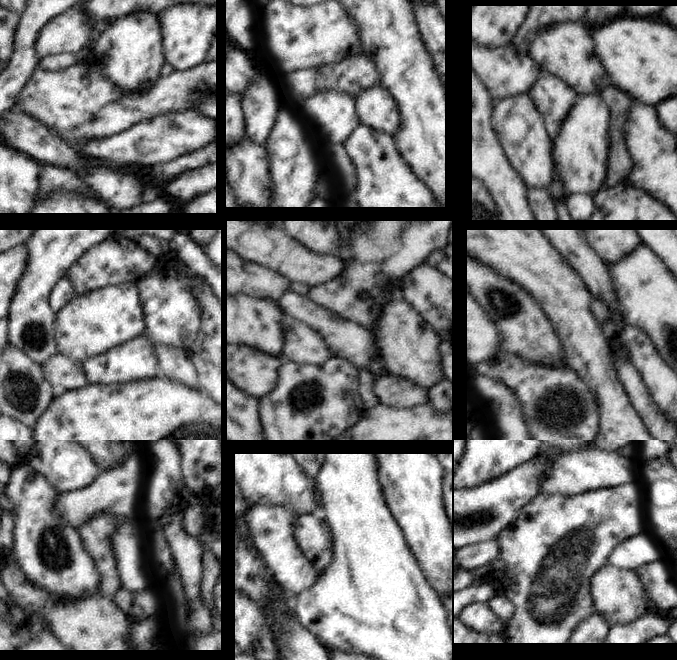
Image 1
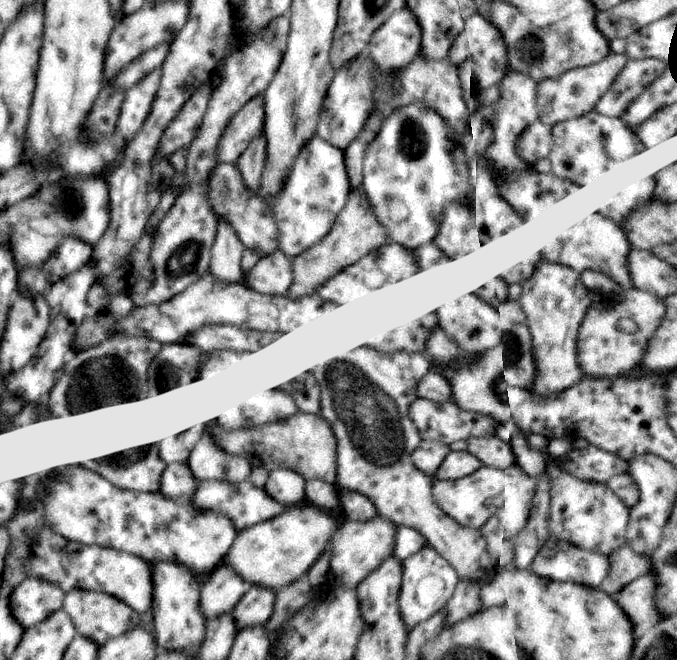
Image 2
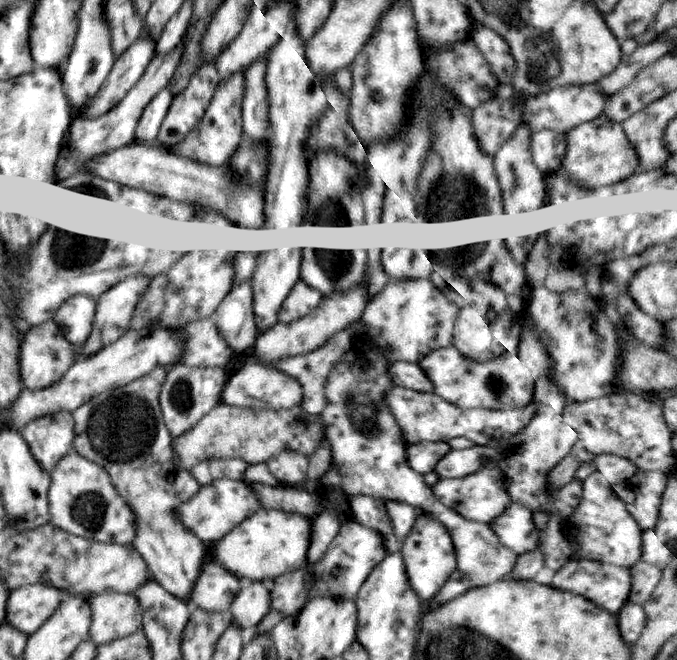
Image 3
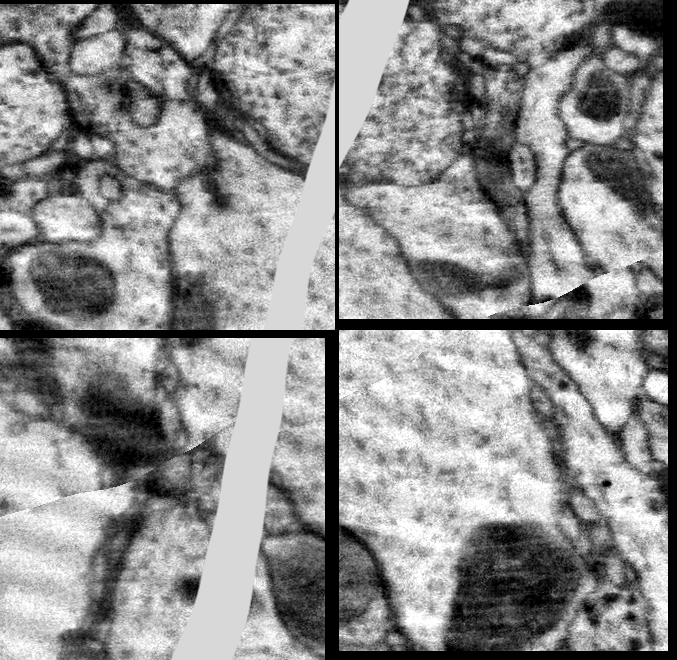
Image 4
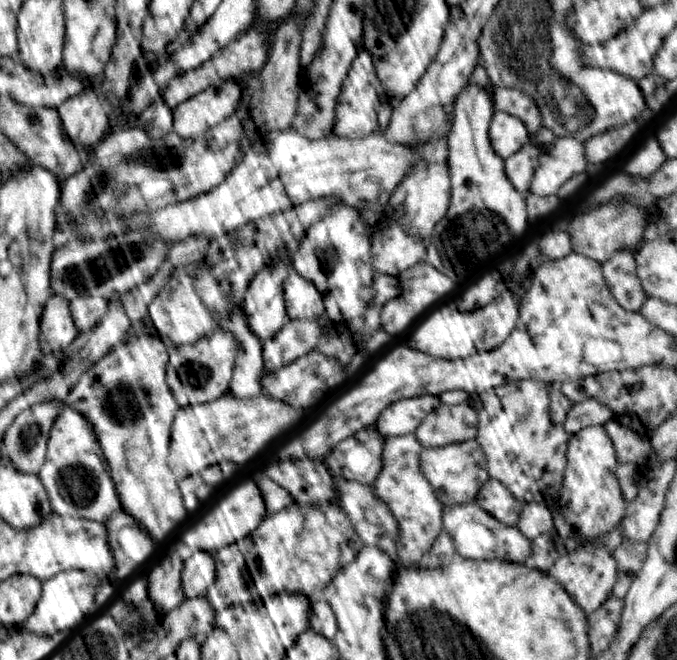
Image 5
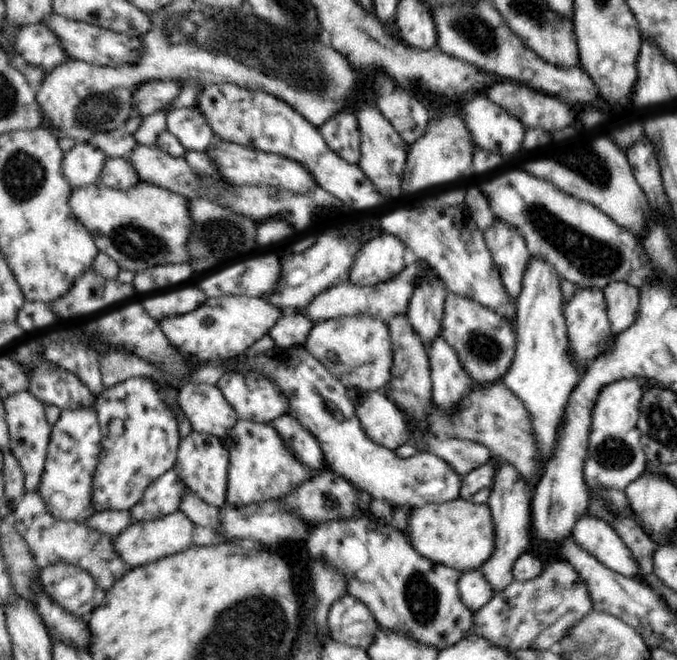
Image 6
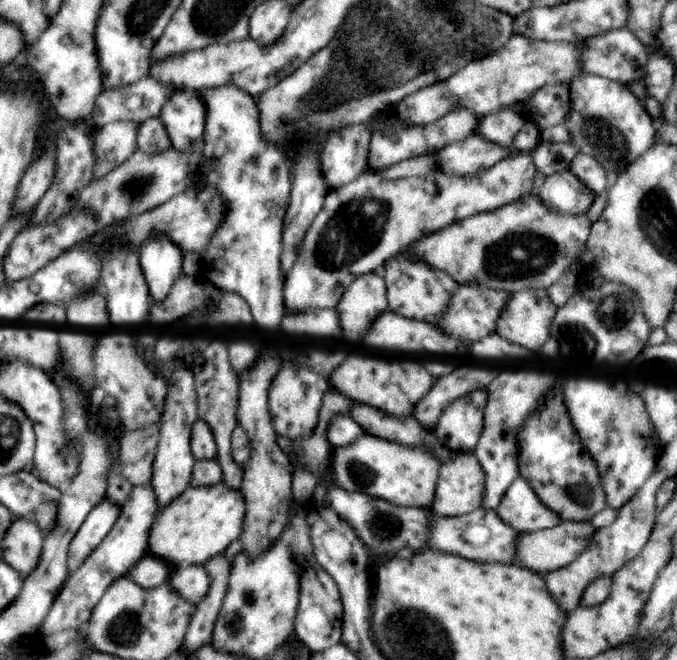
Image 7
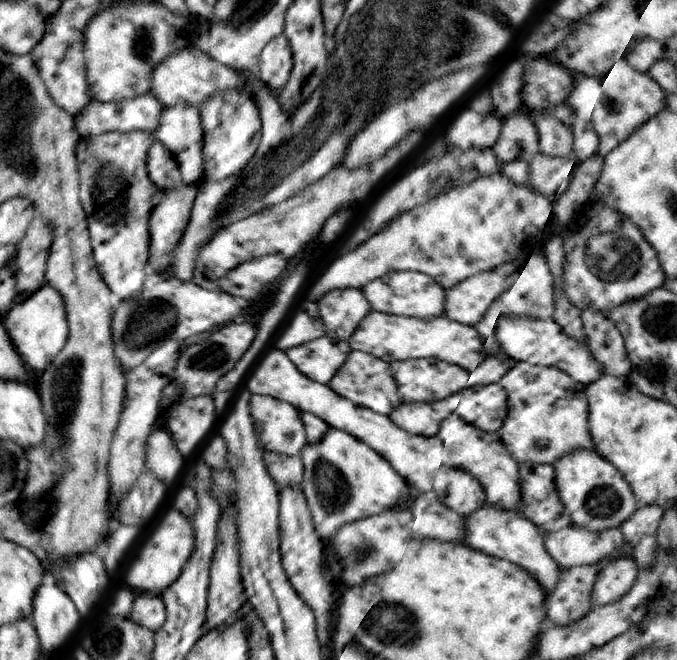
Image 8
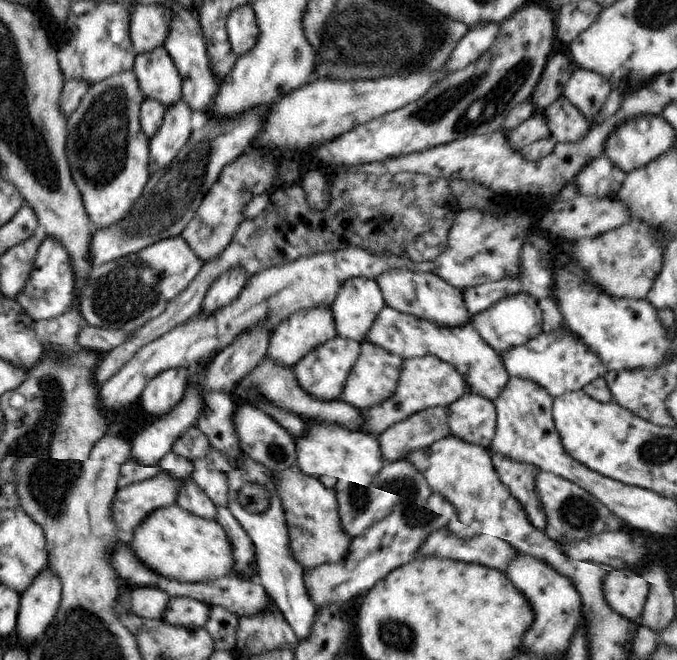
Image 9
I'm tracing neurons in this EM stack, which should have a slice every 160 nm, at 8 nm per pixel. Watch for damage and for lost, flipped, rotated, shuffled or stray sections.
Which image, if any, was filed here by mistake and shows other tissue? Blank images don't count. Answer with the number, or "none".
4

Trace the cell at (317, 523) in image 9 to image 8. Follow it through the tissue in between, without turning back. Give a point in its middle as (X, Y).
(303, 555)

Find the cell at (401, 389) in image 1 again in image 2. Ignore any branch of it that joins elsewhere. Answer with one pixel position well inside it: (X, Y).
(535, 143)

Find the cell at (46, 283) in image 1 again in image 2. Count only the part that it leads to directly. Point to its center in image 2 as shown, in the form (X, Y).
(659, 481)

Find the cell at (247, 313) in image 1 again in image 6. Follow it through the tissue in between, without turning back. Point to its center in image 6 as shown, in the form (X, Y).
(24, 196)

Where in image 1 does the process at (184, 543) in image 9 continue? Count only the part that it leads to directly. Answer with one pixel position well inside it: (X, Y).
(645, 60)

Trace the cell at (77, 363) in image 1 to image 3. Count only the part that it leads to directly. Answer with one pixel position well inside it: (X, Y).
(645, 575)

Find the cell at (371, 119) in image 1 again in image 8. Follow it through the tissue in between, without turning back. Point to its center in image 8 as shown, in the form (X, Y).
(18, 643)

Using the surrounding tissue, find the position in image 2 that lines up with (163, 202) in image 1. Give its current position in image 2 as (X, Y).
(519, 432)

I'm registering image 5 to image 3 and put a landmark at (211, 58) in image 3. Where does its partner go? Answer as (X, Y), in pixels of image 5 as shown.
(227, 73)

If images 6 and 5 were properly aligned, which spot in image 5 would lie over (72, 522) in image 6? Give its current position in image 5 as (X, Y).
(593, 522)

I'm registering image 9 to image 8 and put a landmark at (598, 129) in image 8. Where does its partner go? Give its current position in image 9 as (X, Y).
(600, 154)

